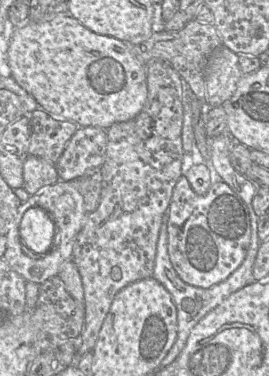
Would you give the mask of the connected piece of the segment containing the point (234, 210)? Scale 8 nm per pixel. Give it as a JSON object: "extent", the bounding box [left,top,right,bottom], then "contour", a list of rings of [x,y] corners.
{"extent":[166,176,251,288],"contour":[[[183,176],[177,181],[166,215],[168,253],[186,283],[209,288],[228,278],[244,261],[251,243],[250,212],[245,202],[226,183],[213,183],[204,195],[197,194]]]}

